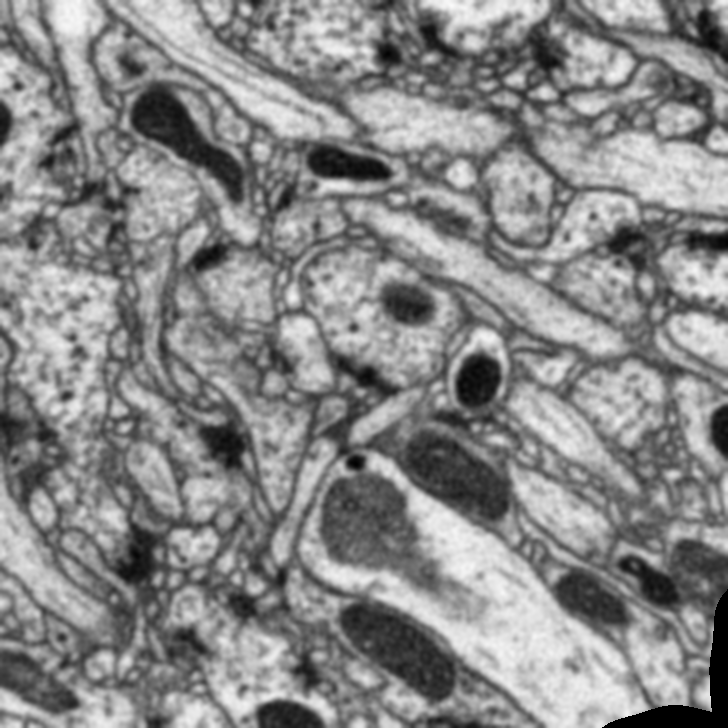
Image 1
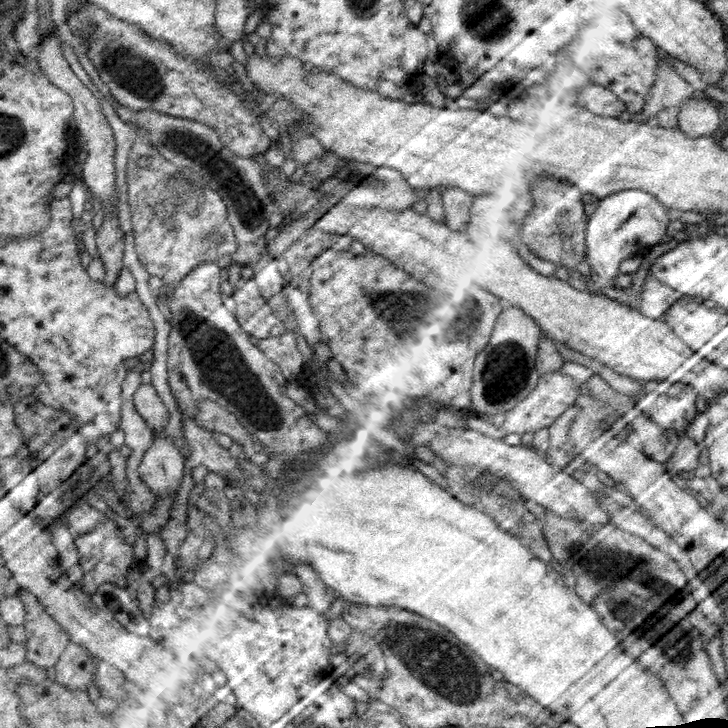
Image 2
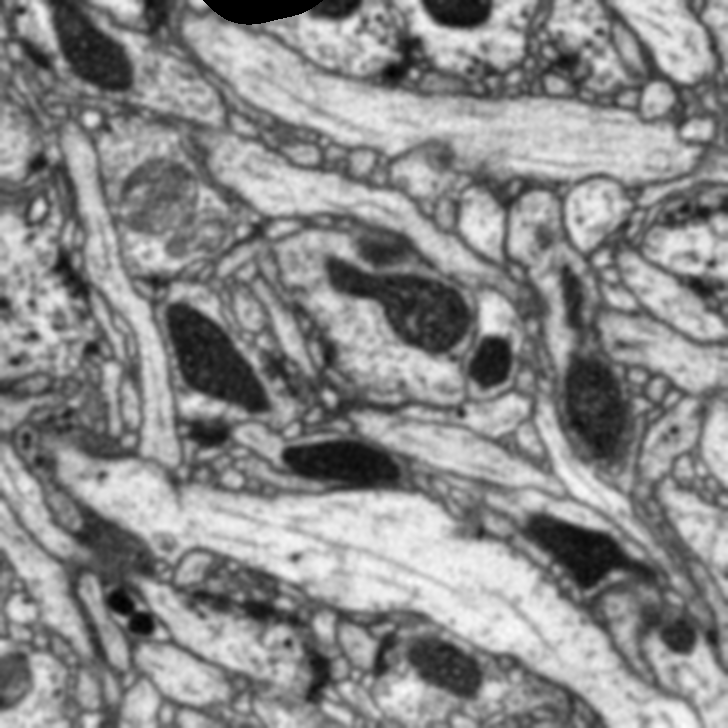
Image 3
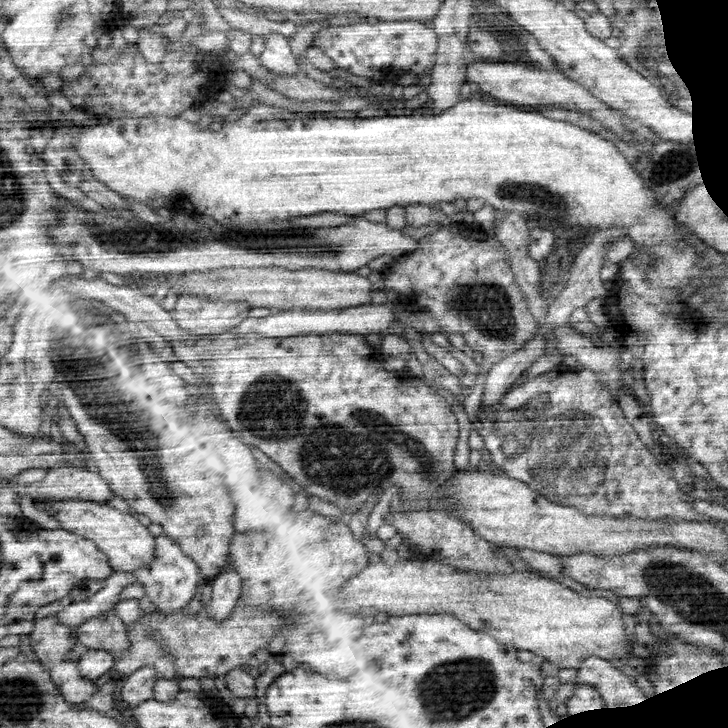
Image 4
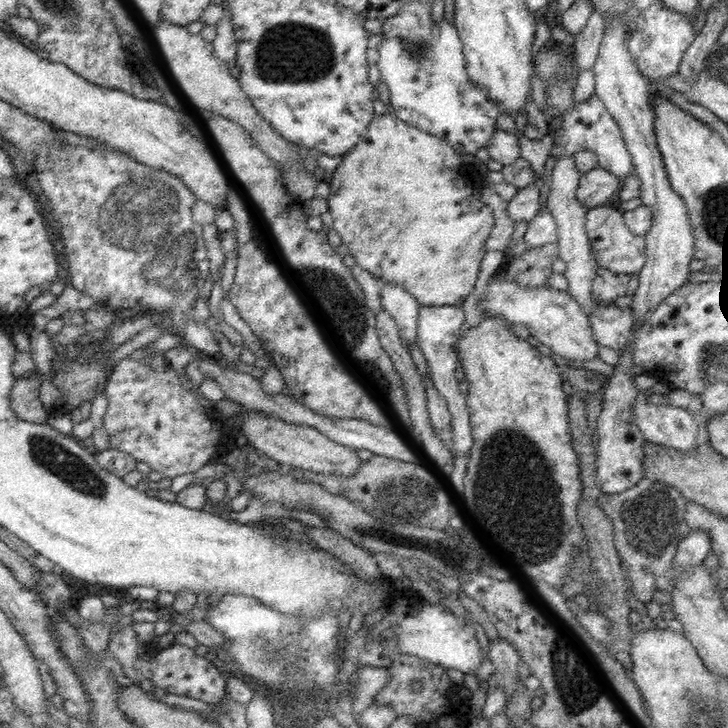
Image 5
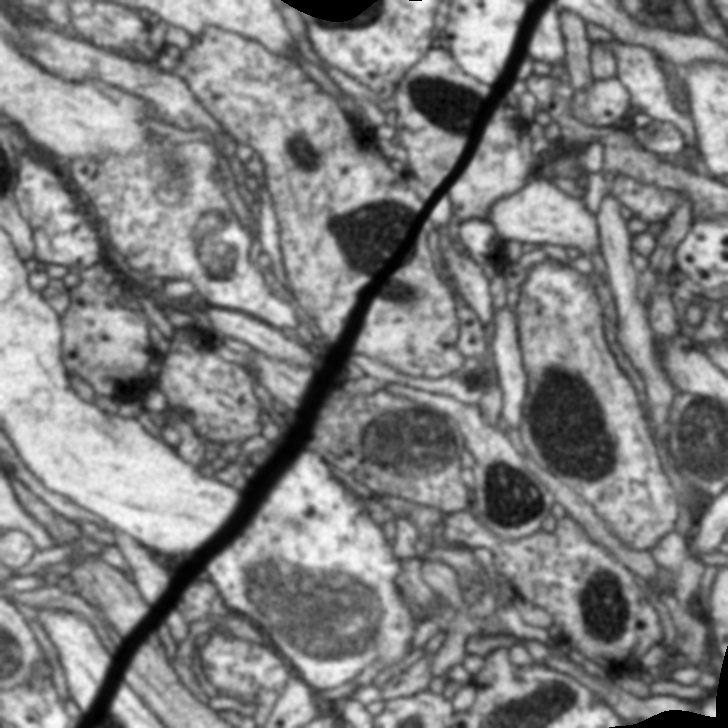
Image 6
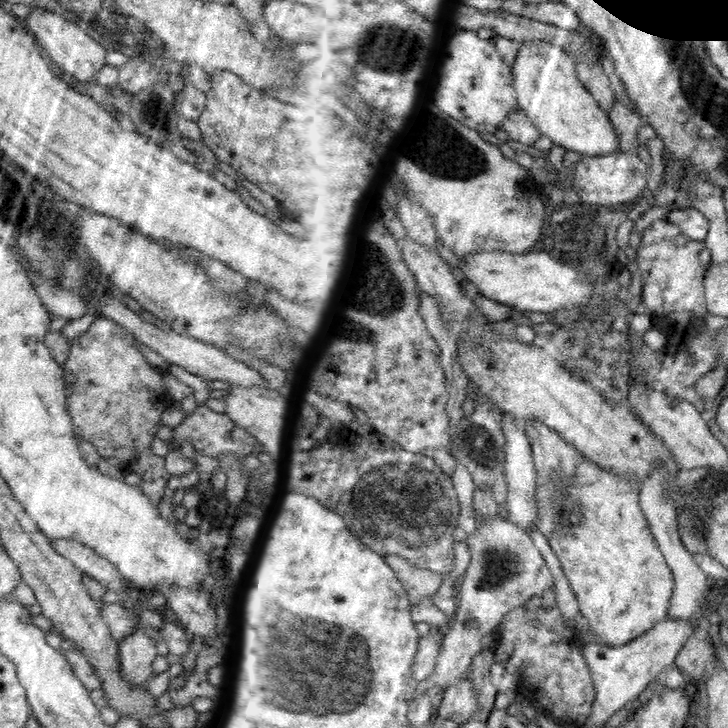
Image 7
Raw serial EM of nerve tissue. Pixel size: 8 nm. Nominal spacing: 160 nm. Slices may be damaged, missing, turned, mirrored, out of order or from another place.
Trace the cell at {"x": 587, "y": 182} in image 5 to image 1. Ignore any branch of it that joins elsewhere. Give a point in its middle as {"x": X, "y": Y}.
{"x": 673, "y": 119}

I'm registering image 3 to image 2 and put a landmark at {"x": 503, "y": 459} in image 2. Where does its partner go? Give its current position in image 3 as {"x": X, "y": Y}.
{"x": 492, "y": 455}

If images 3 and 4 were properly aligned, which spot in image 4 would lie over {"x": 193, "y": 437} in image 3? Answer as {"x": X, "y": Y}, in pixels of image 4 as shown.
{"x": 473, "y": 230}

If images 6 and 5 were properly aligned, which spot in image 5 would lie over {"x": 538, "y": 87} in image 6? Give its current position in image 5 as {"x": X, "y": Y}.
{"x": 513, "y": 170}

